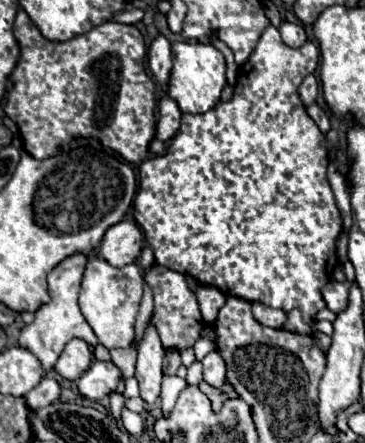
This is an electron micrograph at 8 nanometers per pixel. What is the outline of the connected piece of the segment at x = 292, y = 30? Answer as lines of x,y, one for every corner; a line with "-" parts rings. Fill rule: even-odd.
284,22
280,28
280,34
282,34
282,40
292,46
292,48
300,48
304,42
306,42
306,32
300,24
292,24
292,22

